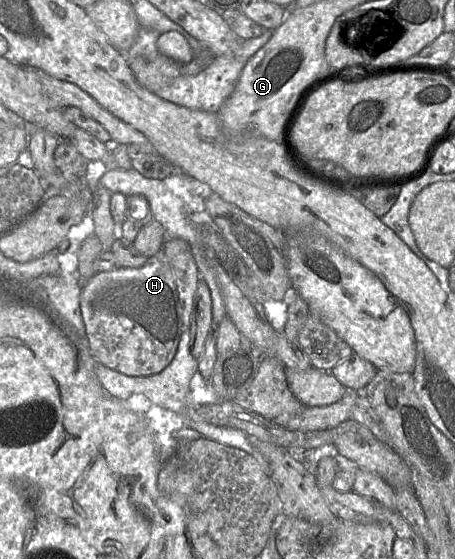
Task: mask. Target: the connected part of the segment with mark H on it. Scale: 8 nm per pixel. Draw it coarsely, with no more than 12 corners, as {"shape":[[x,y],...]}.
{"shape":[[163,249],[96,273],[80,308],[91,355],[166,368],[183,308]]}

